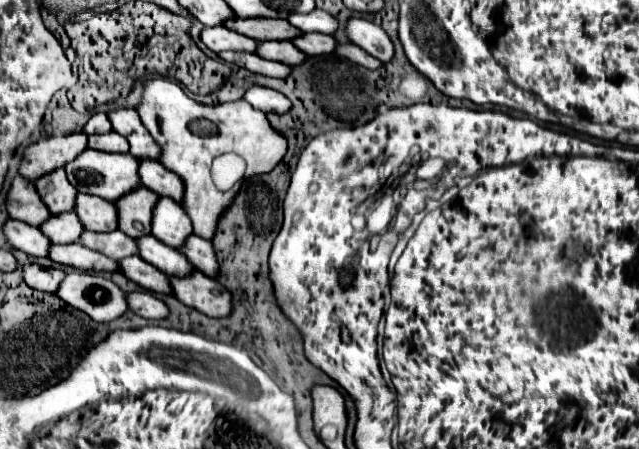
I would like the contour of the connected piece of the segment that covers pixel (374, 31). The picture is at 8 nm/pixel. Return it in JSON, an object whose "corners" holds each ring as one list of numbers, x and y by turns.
{"corners":[[351,18,347,24,347,34,353,44,361,46,373,58,377,58,381,62,389,62,393,58,393,42,389,40,387,32,381,26,373,24,369,20]]}

